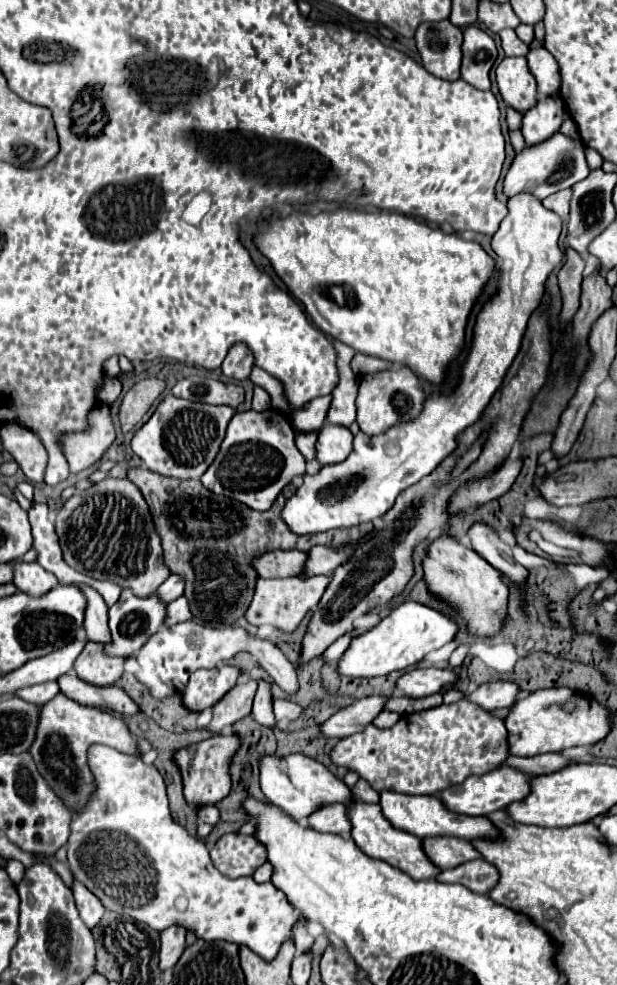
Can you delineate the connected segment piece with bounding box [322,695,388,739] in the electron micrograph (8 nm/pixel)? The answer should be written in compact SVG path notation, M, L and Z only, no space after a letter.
M374 695L366 699L358 699L356 703L340 709L336 715L332 715L324 725L322 733L332 739L332 737L348 737L354 733L360 733L364 725L370 725L386 707L386 697L384 695Z

